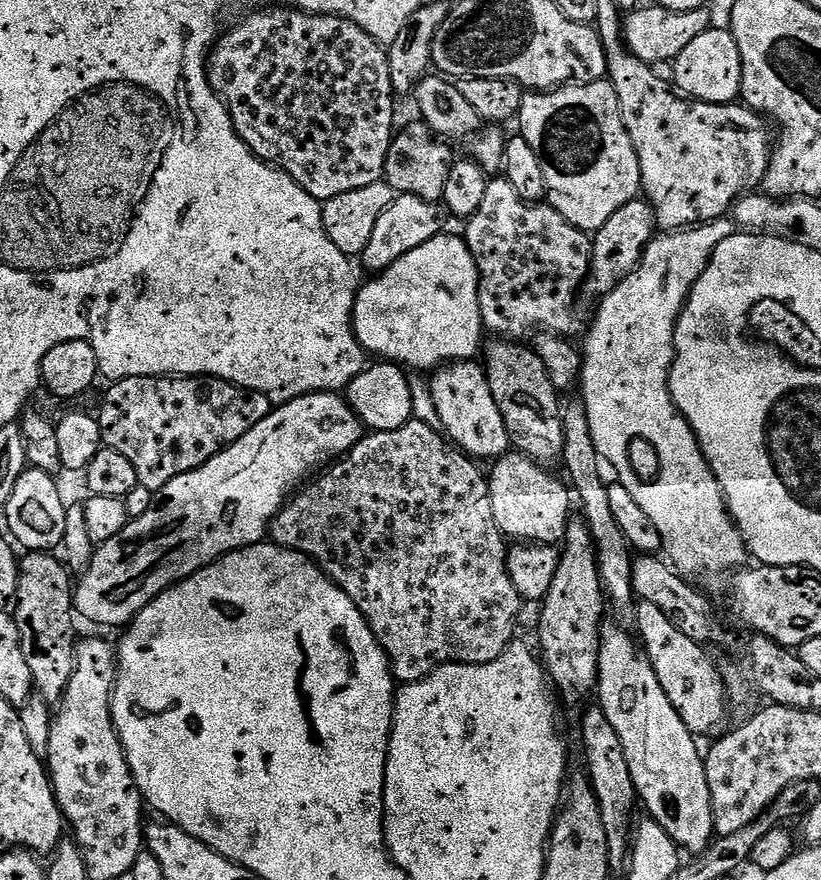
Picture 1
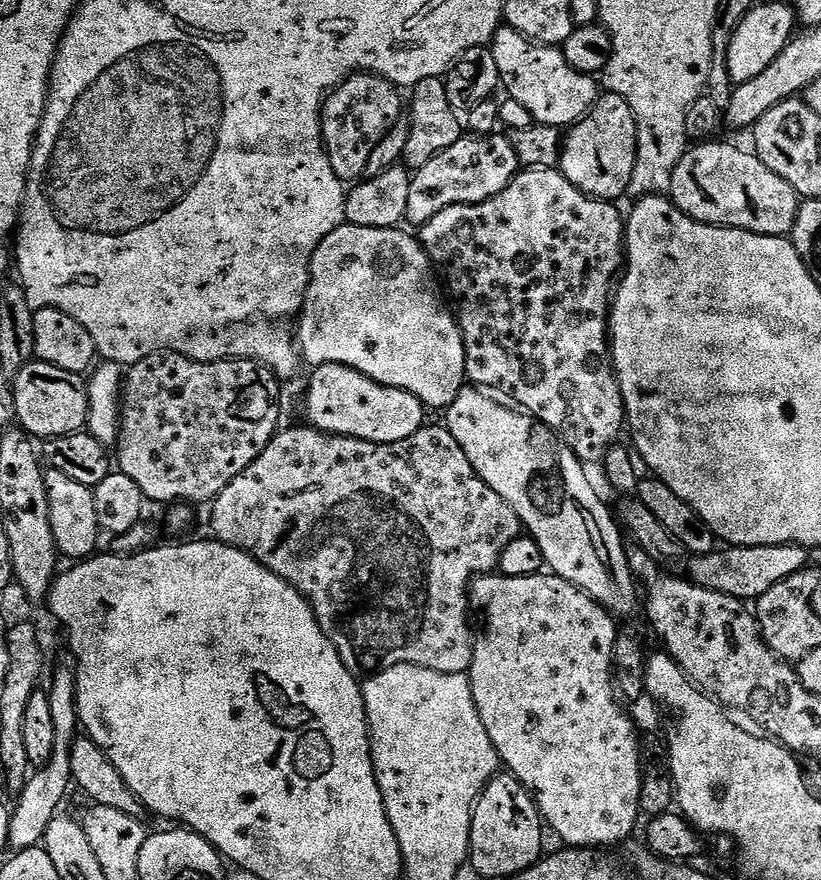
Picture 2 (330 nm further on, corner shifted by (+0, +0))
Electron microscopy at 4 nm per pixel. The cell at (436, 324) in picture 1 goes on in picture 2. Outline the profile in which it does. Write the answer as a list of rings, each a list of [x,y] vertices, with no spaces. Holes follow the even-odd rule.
[[[345,222],[343,226],[330,233],[316,247],[312,255],[312,271],[308,282],[308,294],[303,307],[305,313],[312,312],[312,320],[316,323],[316,333],[313,336],[304,336],[301,340],[299,337],[298,348],[303,359],[305,356],[312,363],[312,366],[341,364],[354,369],[355,372],[360,372],[363,376],[369,376],[374,382],[414,394],[414,398],[418,398],[425,409],[440,408],[440,410],[447,410],[454,402],[454,398],[458,398],[458,394],[466,387],[464,339],[461,337],[460,328],[456,324],[453,309],[446,303],[445,293],[438,283],[437,273],[434,271],[432,261],[428,259],[427,252],[424,251],[424,245],[413,233],[411,236],[410,233],[403,232],[404,230],[400,226],[395,228],[367,228]]]

